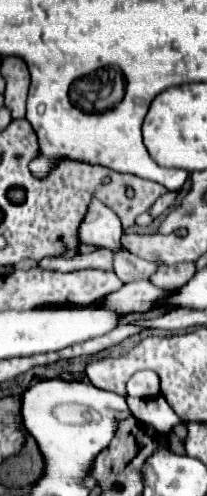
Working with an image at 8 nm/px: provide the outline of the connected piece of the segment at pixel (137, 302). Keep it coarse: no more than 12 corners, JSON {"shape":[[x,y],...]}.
{"shape":[[148,280],[126,284],[104,306],[124,314],[148,312],[148,302],[168,290]]}

